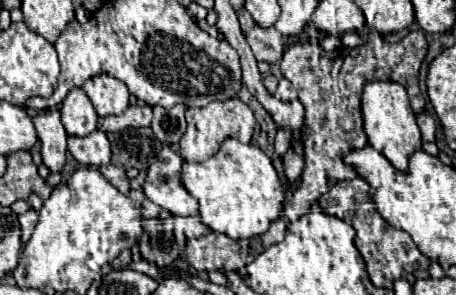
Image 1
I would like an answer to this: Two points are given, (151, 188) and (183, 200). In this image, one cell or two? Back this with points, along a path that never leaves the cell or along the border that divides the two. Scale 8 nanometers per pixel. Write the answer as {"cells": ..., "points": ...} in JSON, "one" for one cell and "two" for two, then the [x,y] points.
{"cells":"one","points":[[167,199]]}

